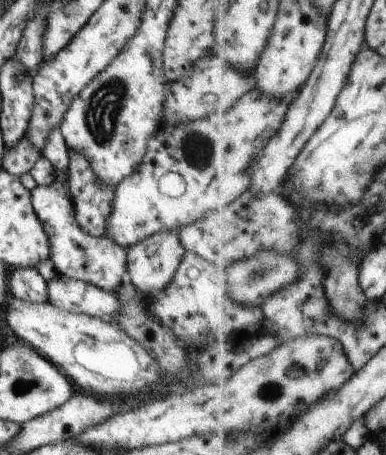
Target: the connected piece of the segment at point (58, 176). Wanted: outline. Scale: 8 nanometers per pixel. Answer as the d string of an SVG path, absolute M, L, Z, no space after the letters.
M59 126L45 139L41 147L41 155L54 168L54 180L48 186L35 186L29 191L29 200L35 216L41 223L43 232L49 243L49 259L57 273L85 281L103 291L114 291L126 276L125 249L108 237L93 238L83 232L73 218L72 202L65 185L65 167L68 163L67 147L64 143Z

